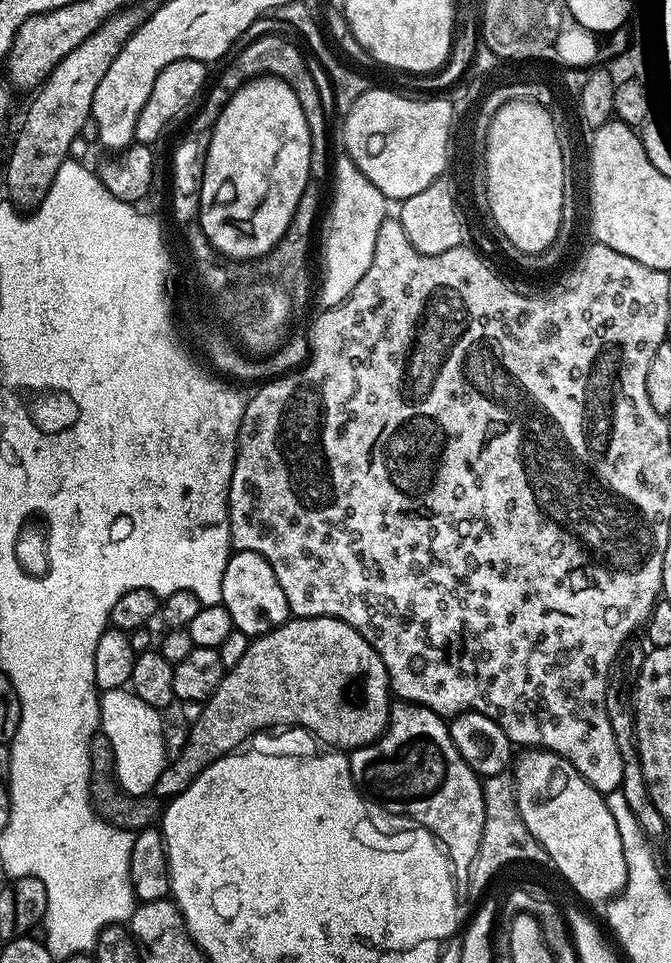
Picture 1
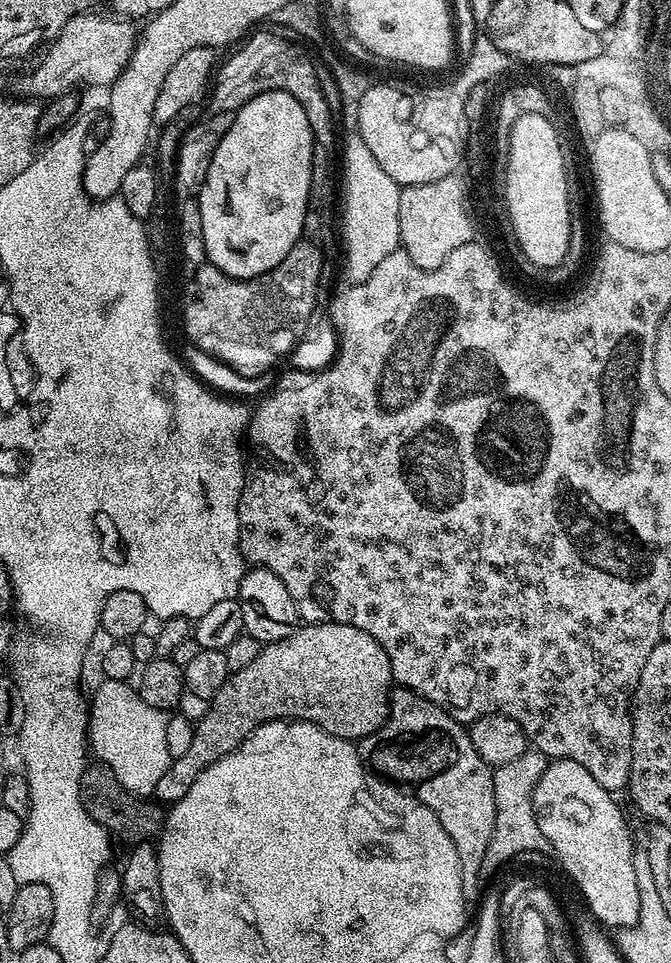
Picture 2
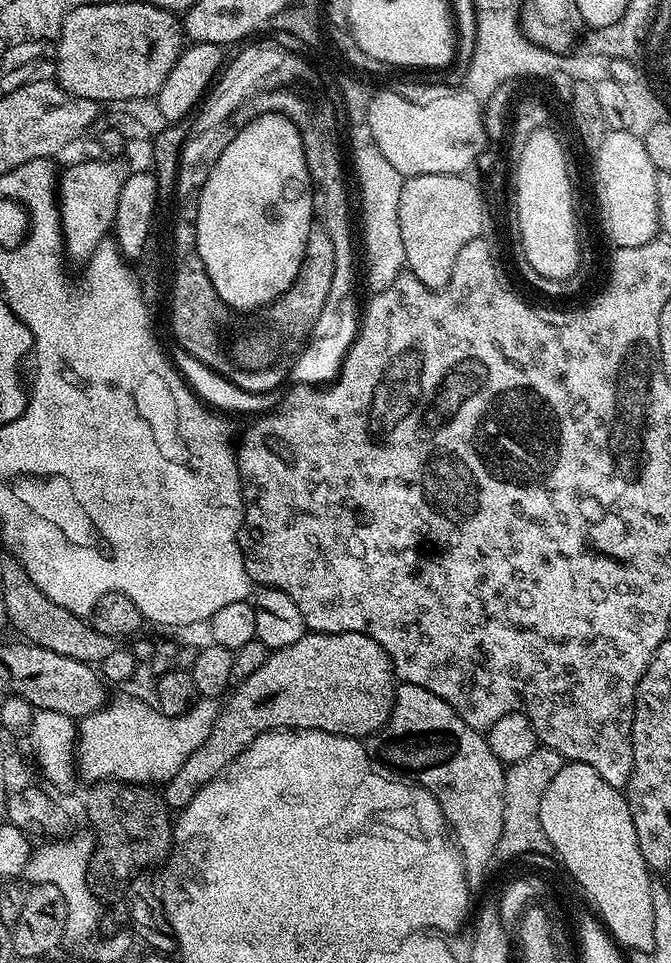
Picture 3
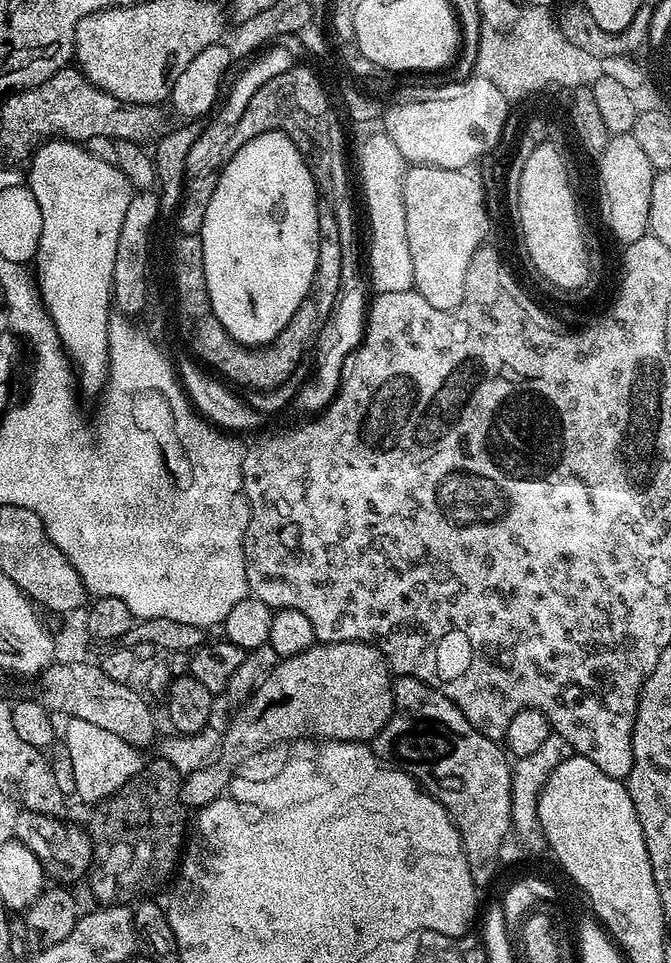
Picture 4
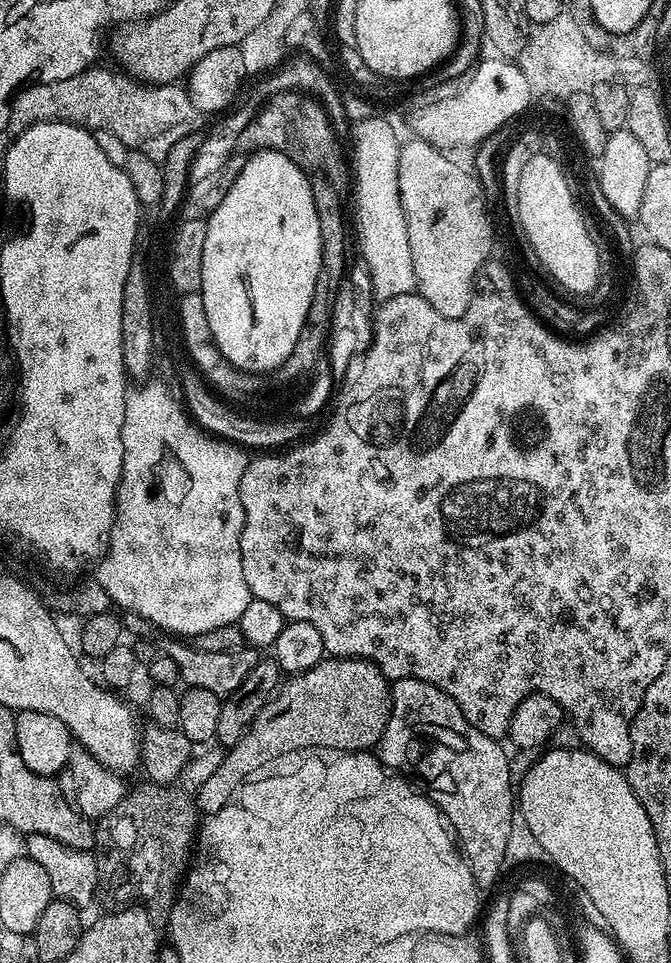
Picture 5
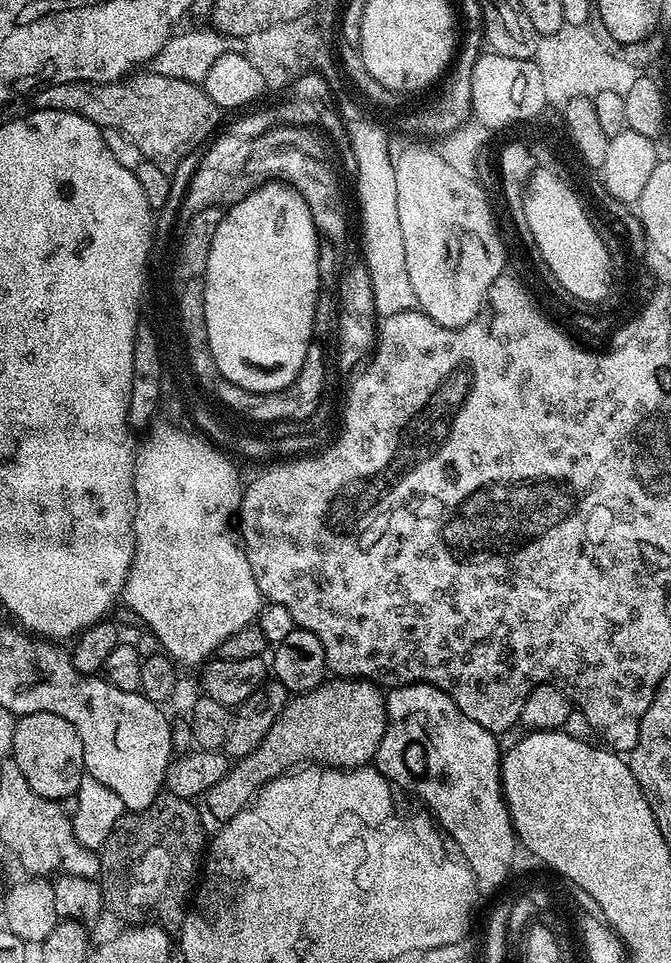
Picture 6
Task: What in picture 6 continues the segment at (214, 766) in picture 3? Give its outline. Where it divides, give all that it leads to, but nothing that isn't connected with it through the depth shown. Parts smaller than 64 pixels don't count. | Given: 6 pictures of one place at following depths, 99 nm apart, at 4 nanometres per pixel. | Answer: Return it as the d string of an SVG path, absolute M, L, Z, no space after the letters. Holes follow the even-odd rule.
M343 678L325 679L324 683L319 684L318 687L316 687L314 690L310 690L309 692L301 692L299 694L293 695L291 699L289 699L288 704L282 710L282 714L278 714L278 718L274 722L274 726L270 726L270 730L266 730L266 738L262 738L262 742L258 746L258 750L254 750L254 754L246 754L246 758L242 758L241 760L235 761L235 763L233 763L231 767L229 767L228 773L222 778L222 782L214 782L214 786L210 786L210 790L204 793L202 797L202 804L204 803L205 805L203 804L203 807L206 809L206 812L207 812L206 807L208 807L209 814L212 815L214 819L216 819L216 822L223 822L225 820L229 820L230 818L234 818L234 814L238 814L239 812L243 810L243 808L248 807L248 805L251 804L252 801L256 799L260 789L263 788L264 785L270 783L271 780L276 779L277 776L285 775L285 773L287 773L289 770L295 769L297 766L308 765L308 766L323 766L326 768L363 768L365 766L371 765L373 761L375 761L376 759L376 751L378 750L378 746L382 742L382 734L386 730L387 721L388 721L388 705L386 703L386 696L385 696L385 693L381 691L379 687L377 687L377 685L372 684L368 680L346 680Z

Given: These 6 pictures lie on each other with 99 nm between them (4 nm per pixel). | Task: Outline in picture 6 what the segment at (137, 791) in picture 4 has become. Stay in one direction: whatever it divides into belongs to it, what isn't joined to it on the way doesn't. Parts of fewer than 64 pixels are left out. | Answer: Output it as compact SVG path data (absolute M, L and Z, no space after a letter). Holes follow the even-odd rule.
M161 794L155 802L141 812L121 815L110 838L104 844L100 857L98 883L103 892L107 911L128 920L129 925L157 924L169 934L175 933L184 922L184 914L190 904L198 873L202 868L202 857L206 852L204 824L200 821L201 809L190 800L183 800L171 794Z

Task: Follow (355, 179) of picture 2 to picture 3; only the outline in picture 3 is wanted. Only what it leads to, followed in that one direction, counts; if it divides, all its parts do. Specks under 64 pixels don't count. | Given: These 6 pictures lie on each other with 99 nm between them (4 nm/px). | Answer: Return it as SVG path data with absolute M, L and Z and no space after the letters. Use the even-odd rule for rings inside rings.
M365 142L356 152L356 180L360 183L360 208L364 211L364 244L362 240L362 252L368 255L368 289L369 293L381 292L386 290L386 286L390 286L390 282L394 282L394 278L398 278L405 271L404 251L402 250L402 230L398 226L398 194L402 194L402 186L405 177L400 175L398 170L394 170L394 166L390 166L390 162L386 162L386 158L382 155L382 150L378 150L378 146L371 142Z

